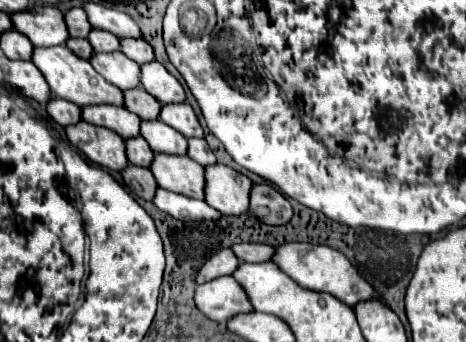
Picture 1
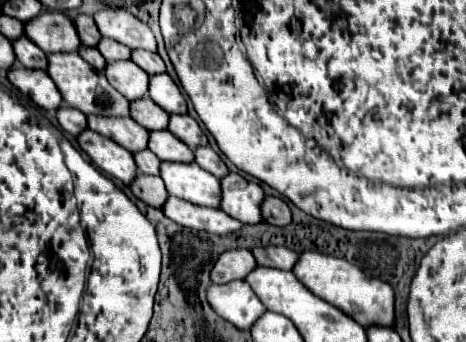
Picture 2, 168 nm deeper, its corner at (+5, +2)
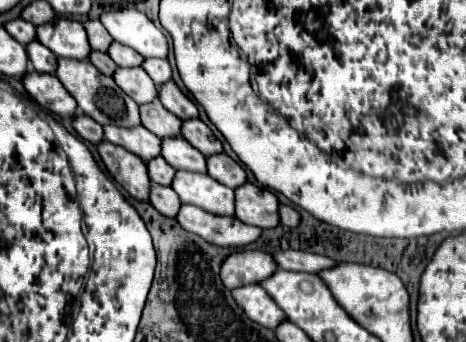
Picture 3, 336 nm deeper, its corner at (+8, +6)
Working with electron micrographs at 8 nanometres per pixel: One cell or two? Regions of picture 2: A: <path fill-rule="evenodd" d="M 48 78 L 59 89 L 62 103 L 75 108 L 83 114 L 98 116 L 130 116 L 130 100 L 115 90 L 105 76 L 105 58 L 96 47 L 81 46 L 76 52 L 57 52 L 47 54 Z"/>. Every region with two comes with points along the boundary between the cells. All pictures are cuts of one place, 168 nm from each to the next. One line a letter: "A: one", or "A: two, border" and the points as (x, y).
A: two, border (76, 51), (88, 63), (101, 71)

